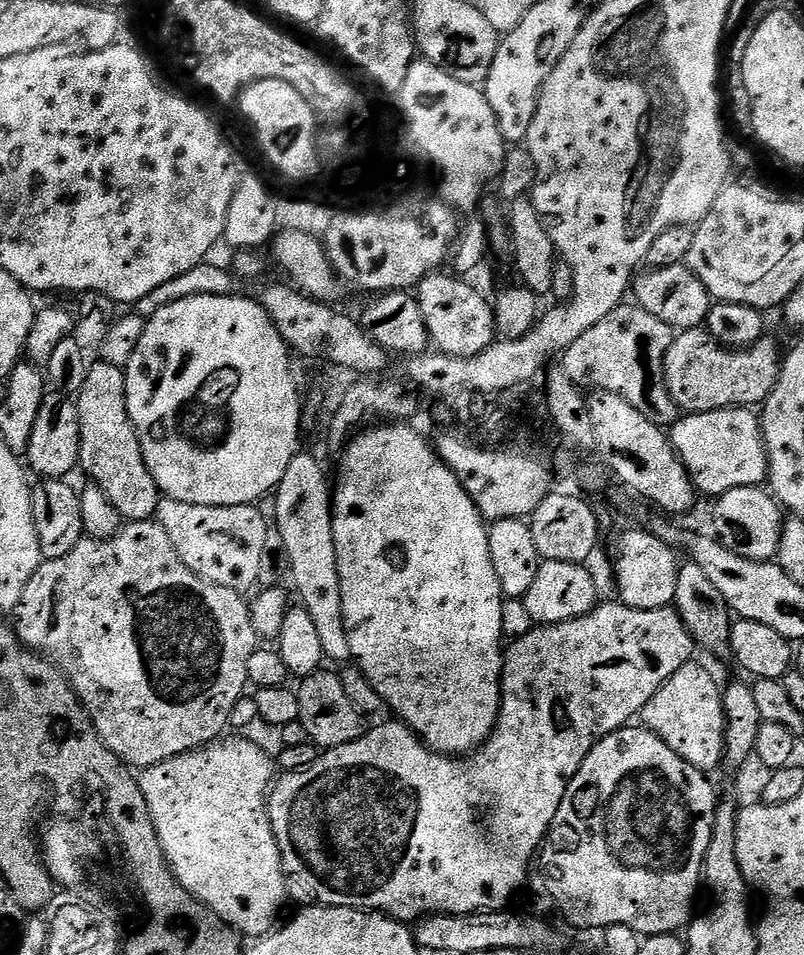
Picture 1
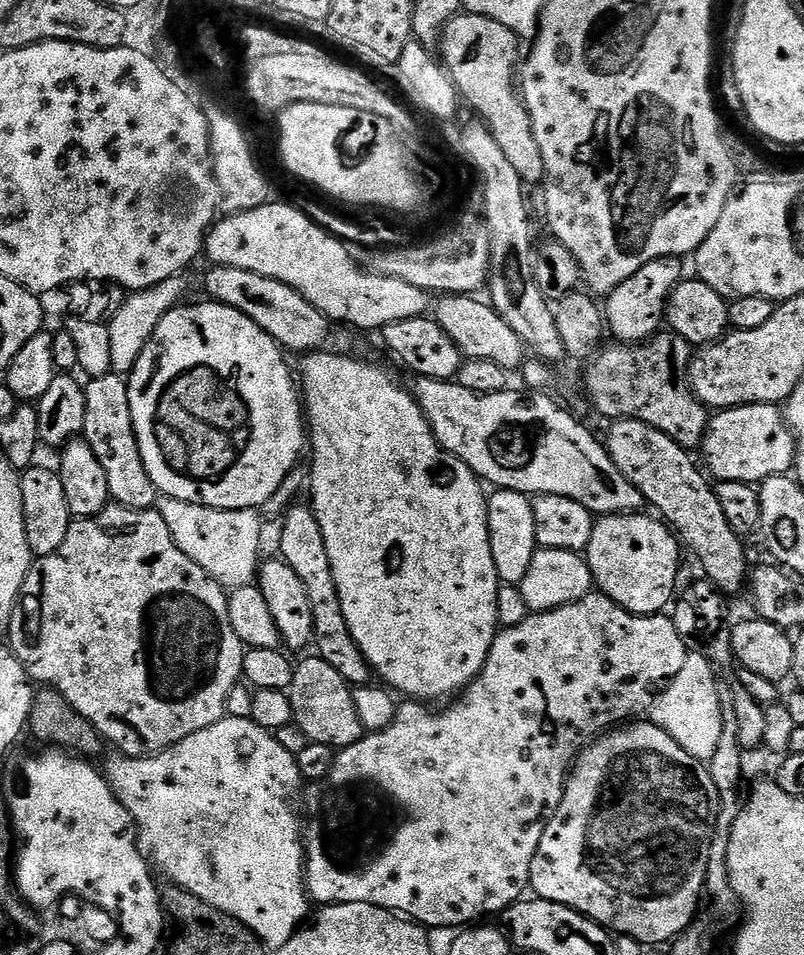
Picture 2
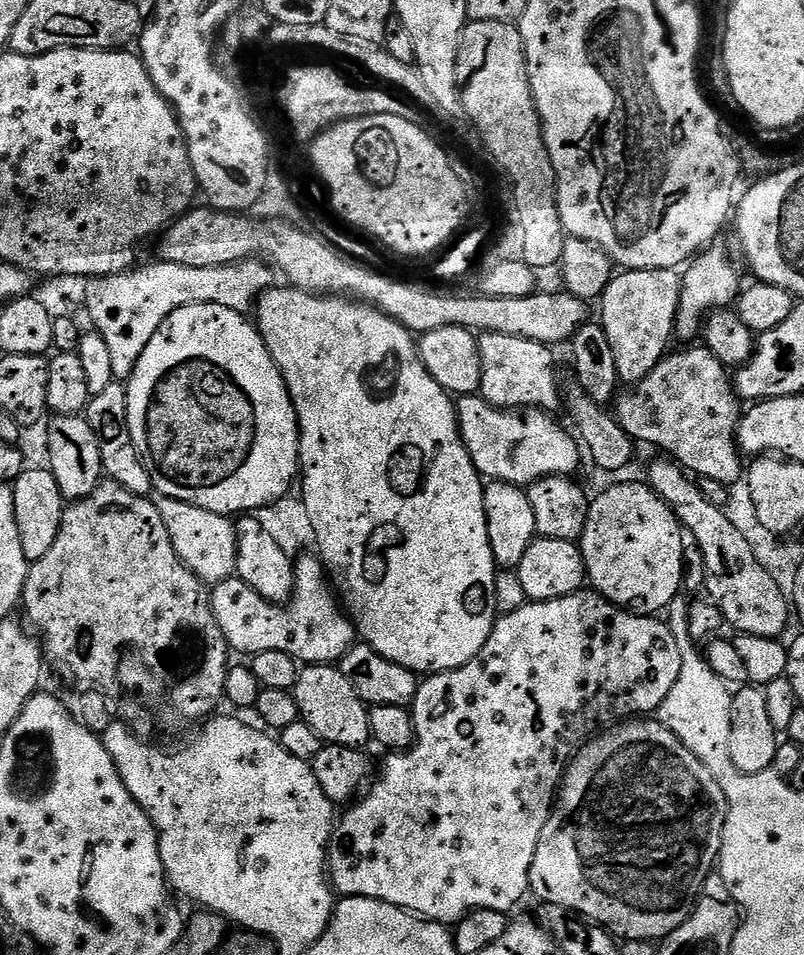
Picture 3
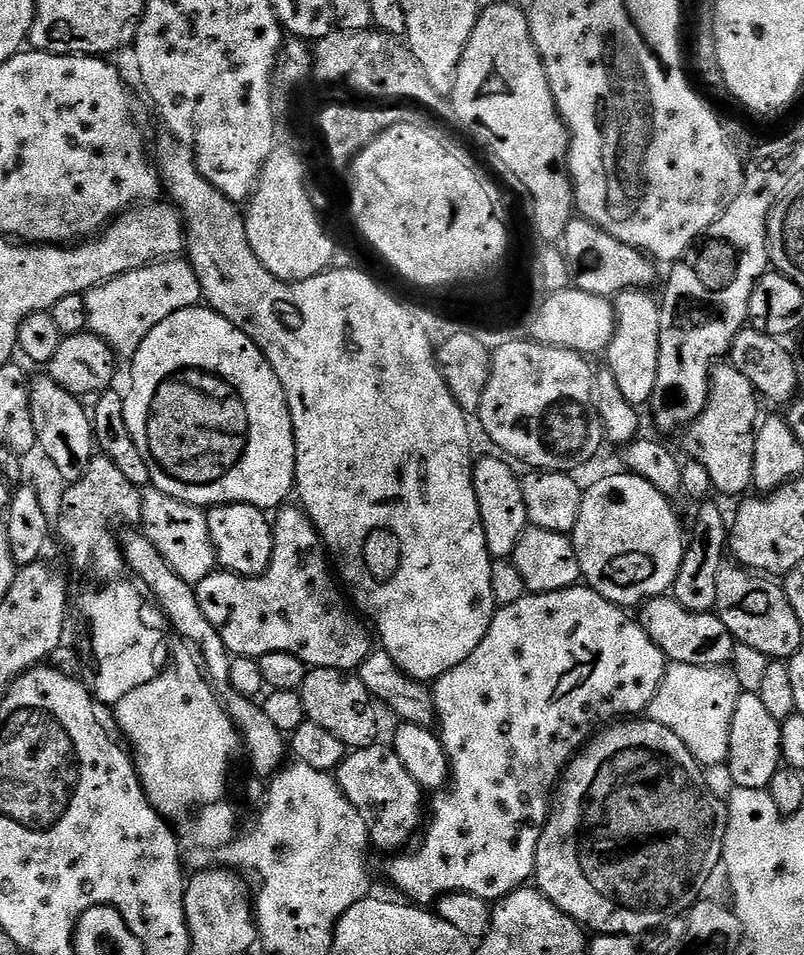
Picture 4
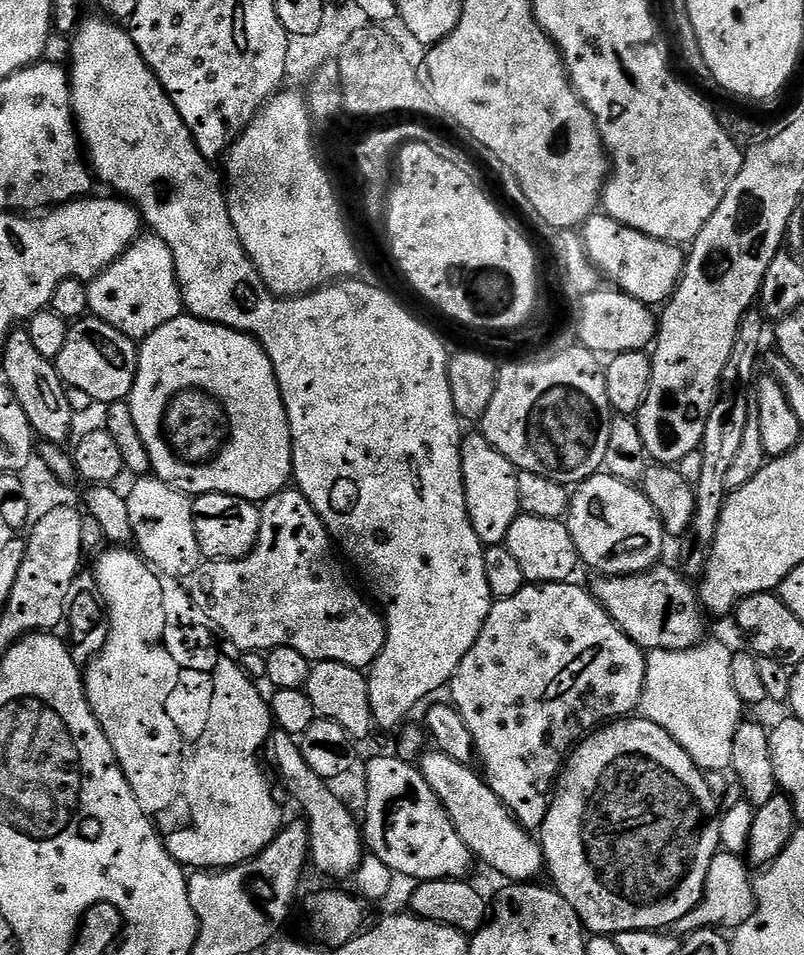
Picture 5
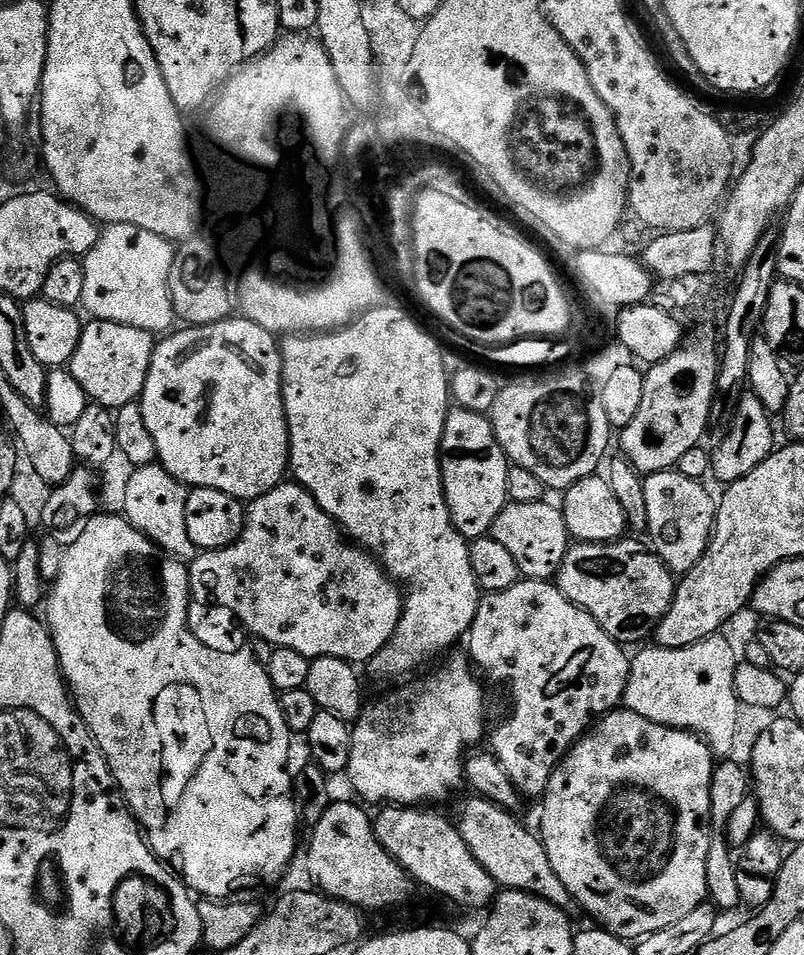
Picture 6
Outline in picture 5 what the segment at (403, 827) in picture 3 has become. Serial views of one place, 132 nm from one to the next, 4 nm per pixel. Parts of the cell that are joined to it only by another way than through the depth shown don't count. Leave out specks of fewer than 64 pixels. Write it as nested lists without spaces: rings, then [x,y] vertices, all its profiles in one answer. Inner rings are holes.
[[[565,582],[563,584],[533,584],[529,583],[514,598],[496,600],[493,603],[490,614],[466,658],[458,666],[458,670],[452,676],[450,691],[451,703],[462,714],[462,722],[466,722],[466,730],[474,738],[476,756],[484,763],[482,775],[498,794],[498,798],[512,812],[512,817],[518,821],[523,828],[538,830],[544,825],[544,819],[548,813],[550,797],[554,792],[554,781],[559,777],[571,751],[589,735],[593,730],[601,727],[605,722],[611,722],[617,718],[628,718],[640,707],[644,679],[646,678],[646,652],[639,648],[632,639],[626,635],[621,628],[610,618],[610,614],[592,596],[587,587],[579,588],[576,582]]]

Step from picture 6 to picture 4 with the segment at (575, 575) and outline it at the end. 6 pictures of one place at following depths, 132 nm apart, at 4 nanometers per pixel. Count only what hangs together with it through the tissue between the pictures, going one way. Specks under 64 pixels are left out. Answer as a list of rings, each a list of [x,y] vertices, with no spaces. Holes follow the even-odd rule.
[[[665,594],[645,602],[639,609],[638,619],[654,646],[662,649],[673,664],[718,668],[732,663],[732,635],[720,617],[712,612],[691,612],[672,599],[671,595]]]

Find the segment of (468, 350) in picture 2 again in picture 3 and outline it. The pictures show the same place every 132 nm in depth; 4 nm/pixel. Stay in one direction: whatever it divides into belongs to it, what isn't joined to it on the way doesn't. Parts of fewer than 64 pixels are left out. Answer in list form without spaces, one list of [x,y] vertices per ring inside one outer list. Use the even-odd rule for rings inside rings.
[[[489,332],[483,333],[478,341],[481,358],[481,384],[478,392],[486,402],[490,402],[495,408],[509,410],[533,406],[545,410],[556,410],[556,407],[561,407],[562,388],[559,383],[556,385],[556,360],[552,357],[553,349],[549,345],[510,334],[490,334]]]

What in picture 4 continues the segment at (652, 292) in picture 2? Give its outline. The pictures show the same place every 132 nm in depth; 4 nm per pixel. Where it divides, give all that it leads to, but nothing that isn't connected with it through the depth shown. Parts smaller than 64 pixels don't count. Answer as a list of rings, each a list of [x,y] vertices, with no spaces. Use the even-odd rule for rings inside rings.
[[[625,288],[615,297],[616,329],[606,349],[606,366],[614,374],[626,402],[637,406],[647,405],[654,394],[654,382],[658,382],[658,342],[660,341],[660,300],[643,288]]]

